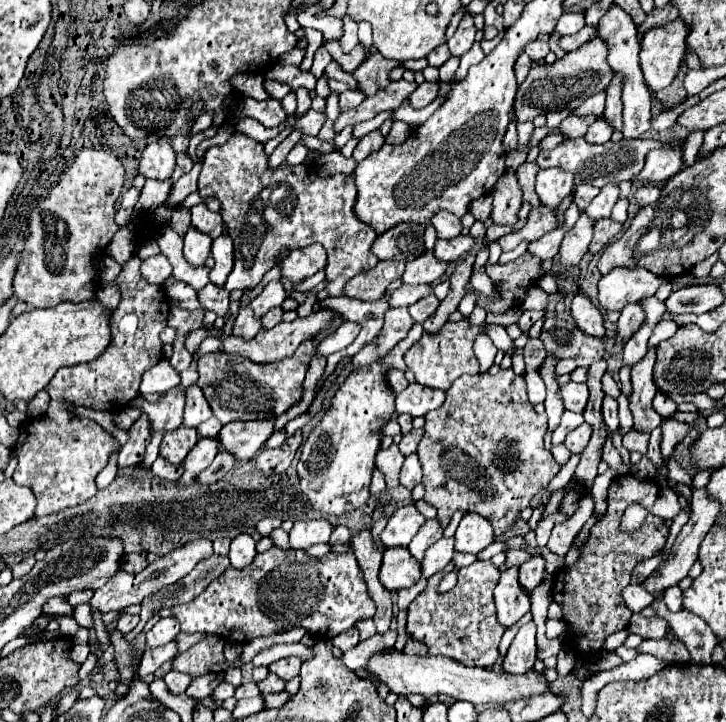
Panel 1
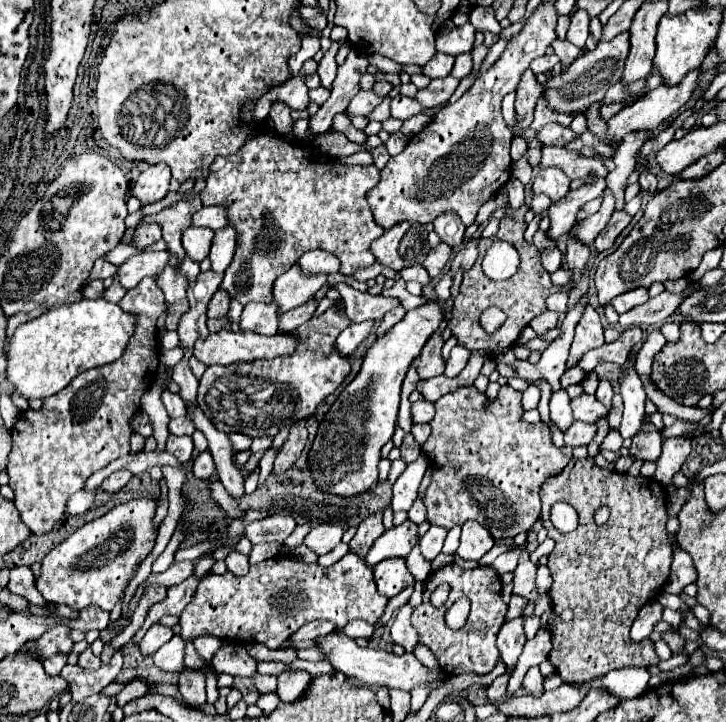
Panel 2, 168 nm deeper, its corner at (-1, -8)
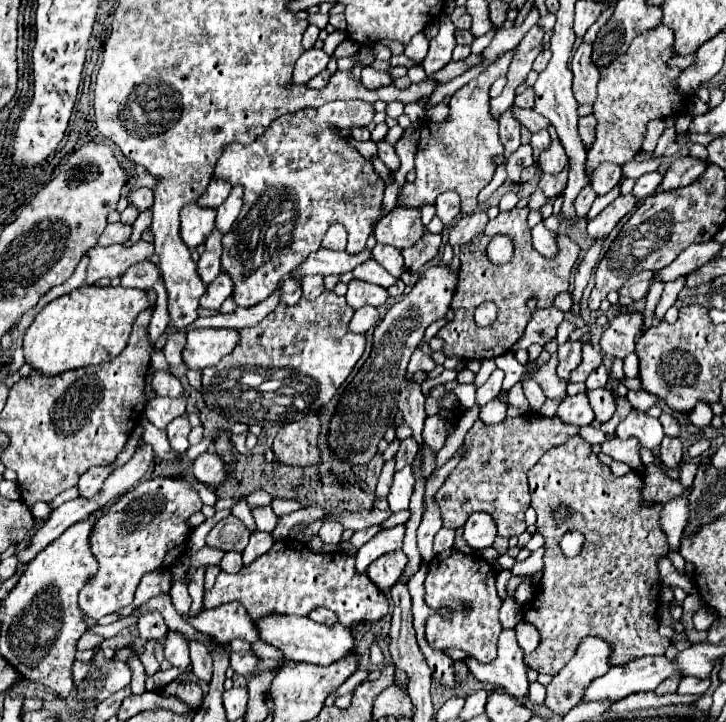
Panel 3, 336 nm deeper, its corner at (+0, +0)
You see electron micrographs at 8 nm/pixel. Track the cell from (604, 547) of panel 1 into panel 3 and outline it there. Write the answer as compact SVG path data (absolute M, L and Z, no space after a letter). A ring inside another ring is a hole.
M580 436L570 438L568 442L550 448L538 464L528 470L528 486L532 496L532 508L538 514L536 528L538 534L544 536L544 576L540 580L540 588L536 590L534 598L526 602L522 608L524 620L534 624L540 634L542 642L538 650L524 656L526 666L534 668L538 674L556 676L566 662L574 656L576 644L586 636L600 636L612 644L612 666L626 664L632 658L648 656L648 654L664 654L670 646L670 640L658 634L658 608L660 608L660 578L656 562L668 554L668 542L664 532L660 530L658 518L662 512L660 508L640 508L640 488L642 476L638 472L628 472L626 476L618 478L604 466L598 456L590 450L590 442L582 440ZM566 506L570 516L566 520L556 520L554 514ZM566 530L578 530L584 534L584 544L578 556L566 558L558 546L560 536Z

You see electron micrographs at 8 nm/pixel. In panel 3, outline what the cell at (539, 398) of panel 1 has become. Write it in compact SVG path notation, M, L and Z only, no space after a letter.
M526 380L526 382L522 382L522 388L524 388L524 394L526 394L526 398L528 398L530 410L538 412L538 410L542 408L544 400L546 400L546 396L544 396L542 388L540 388L536 382L532 382L532 380Z

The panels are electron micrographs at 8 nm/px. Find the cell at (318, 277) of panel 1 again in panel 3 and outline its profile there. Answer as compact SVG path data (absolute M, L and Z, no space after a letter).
M370 258L364 264L356 266L352 272L354 272L354 278L364 280L364 282L372 282L372 284L378 284L382 288L388 288L388 286L392 286L396 282L396 278L392 274L388 274L380 264L376 264L374 258Z

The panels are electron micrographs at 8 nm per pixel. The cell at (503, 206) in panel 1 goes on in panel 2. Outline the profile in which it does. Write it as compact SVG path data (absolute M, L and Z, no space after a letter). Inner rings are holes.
M523 204L521 208L513 210L511 206L505 206L505 218L501 218L499 222L499 232L491 238L481 238L479 240L479 258L475 262L475 266L463 274L463 284L461 284L461 290L455 298L455 308L453 308L453 318L449 320L449 328L453 330L453 336L457 336L459 344L463 344L467 350L477 350L477 348L489 348L489 352L497 352L497 348L509 348L515 344L515 340L519 338L521 330L531 322L531 318L535 318L537 314L541 314L545 308L545 300L547 296L551 296L553 292L569 292L571 286L565 286L565 288L557 288L553 286L551 282L551 274L543 268L541 264L541 256L537 252L529 252L531 246L523 240L523 232L525 232L525 212L529 208ZM495 242L515 242L517 250L519 250L520 264L518 271L507 278L507 280L501 280L501 282L495 282L491 278L487 278L483 274L483 268L481 268L481 262L483 262L483 256L487 252L487 248ZM487 308L499 308L507 314L507 320L503 322L503 326L495 332L495 334L487 334L481 324L479 324L479 318L481 318L481 312L487 310Z

